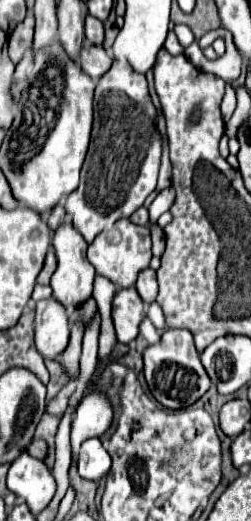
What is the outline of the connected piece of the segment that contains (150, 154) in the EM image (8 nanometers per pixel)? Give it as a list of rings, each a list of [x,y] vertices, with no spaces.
[[[114,61],[110,71],[98,81],[94,89],[94,129],[92,129],[90,149],[82,167],[80,185],[66,199],[66,213],[88,243],[102,229],[116,223],[116,219],[130,217],[138,207],[142,207],[146,197],[156,189],[160,151],[162,151],[162,139],[156,127],[156,109],[148,93],[146,75],[136,73],[126,61]]]

